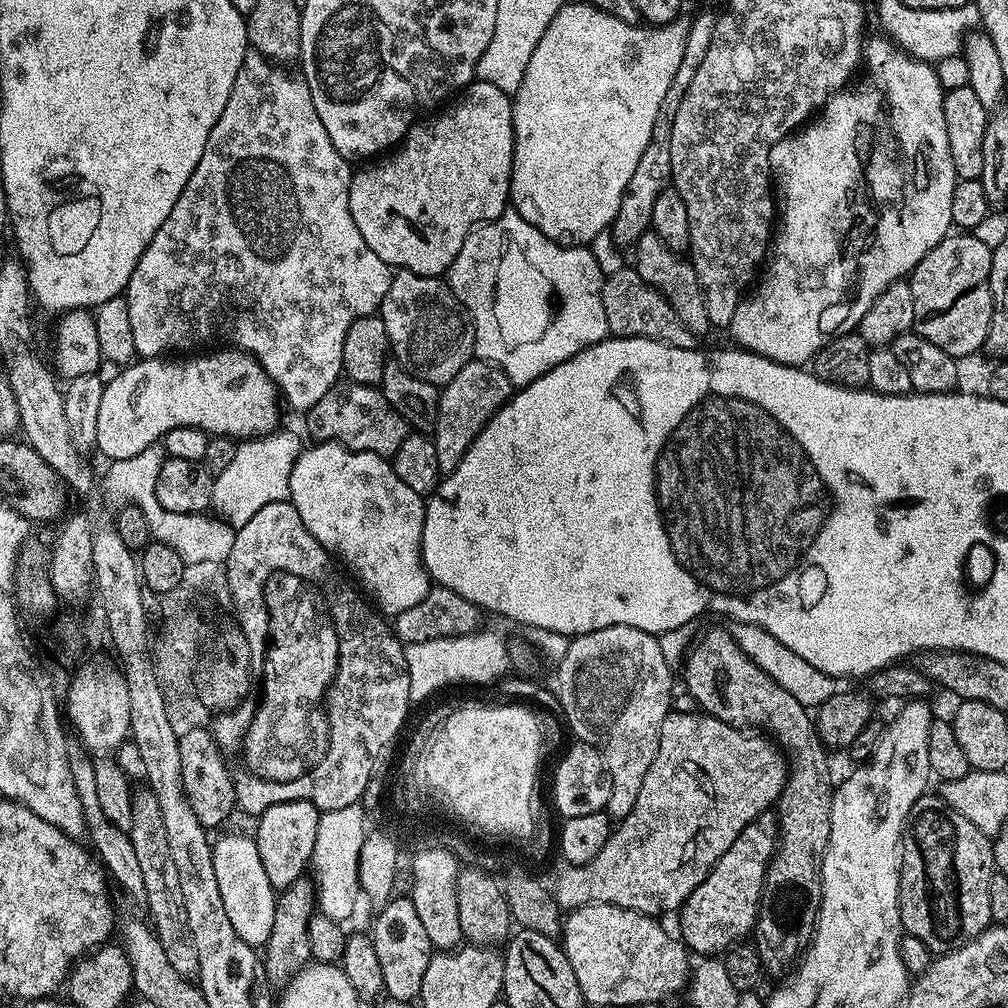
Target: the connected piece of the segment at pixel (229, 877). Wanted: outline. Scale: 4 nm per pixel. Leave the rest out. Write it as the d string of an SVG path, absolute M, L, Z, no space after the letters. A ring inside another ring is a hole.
M232 832L212 845L215 877L218 878L218 894L222 894L222 906L226 906L226 918L234 925L238 938L253 946L264 946L271 936L277 905L277 889L270 886L266 869L258 854L258 846L251 835Z

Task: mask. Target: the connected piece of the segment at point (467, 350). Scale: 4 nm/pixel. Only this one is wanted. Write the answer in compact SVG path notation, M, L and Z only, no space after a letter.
M397 271L390 290L386 290L386 298L382 298L378 314L386 326L391 355L413 376L443 386L474 359L476 330L467 310L443 279Z

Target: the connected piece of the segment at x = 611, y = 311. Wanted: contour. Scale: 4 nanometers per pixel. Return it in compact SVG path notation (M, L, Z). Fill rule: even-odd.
M628 266L607 273L602 286L602 310L606 310L606 322L612 336L650 338L675 348L681 347L682 329L678 314L674 314L674 306L670 306L668 299L657 288L647 284L635 267Z

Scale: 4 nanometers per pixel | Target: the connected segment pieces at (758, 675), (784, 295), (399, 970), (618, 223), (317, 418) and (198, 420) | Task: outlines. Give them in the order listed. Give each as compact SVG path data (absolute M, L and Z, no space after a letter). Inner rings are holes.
M708 628L700 636L700 641L689 647L683 661L684 684L687 695L696 699L699 711L718 718L727 724L747 726L752 730L763 730L775 740L790 761L788 781L778 801L778 819L780 822L780 839L776 853L768 864L768 873L764 879L764 889L760 895L760 914L756 917L754 929L754 947L758 950L764 971L769 977L783 978L795 969L798 961L812 943L816 929L816 915L820 909L820 863L830 838L830 810L834 779L832 768L828 765L829 753L816 731L816 721L790 690L782 690L766 670L762 670L738 646L735 635L724 628Z
M877 34L873 40L871 37L865 43L862 64L865 69L868 67L868 73L860 81L857 79L851 86L845 86L839 92L835 92L826 101L819 115L799 135L789 134L782 137L770 150L768 159L770 180L773 185L778 186L778 231L770 244L770 259L767 261L766 271L734 310L730 333L732 332L733 338L740 343L737 345L743 351L755 352L756 355L764 356L779 364L807 365L816 357L818 350L822 350L822 346L829 344L834 337L857 331L862 322L862 314L870 310L874 298L878 298L878 294L882 294L886 286L890 286L896 280L903 280L911 274L918 266L918 262L922 262L924 255L934 250L934 246L938 246L938 242L942 242L953 227L950 218L950 201L954 198L954 186L958 177L954 170L954 162L950 158L950 142L946 138L944 117L946 89L938 82L935 67L927 60L919 60L906 54L893 40L889 40L883 34Z
M390 899L384 908L375 913L371 924L370 935L374 952L378 954L378 964L382 966L384 992L393 1000L415 1001L420 995L422 974L426 974L426 966L430 966L434 949L430 938L426 938L426 929L411 899Z
M715 11L713 13L704 12L696 21L693 19L688 27L686 54L682 54L682 66L678 66L678 74L674 74L674 82L670 82L670 90L666 90L666 98L662 102L662 106L658 110L658 118L654 122L652 141L646 146L642 158L638 158L638 170L634 170L634 178L630 178L624 191L622 206L618 206L618 214L610 225L610 236L613 236L620 244L635 245L636 239L653 227L654 202L657 201L658 194L662 194L662 190L669 187L672 178L670 130L674 130L674 118L678 114L678 106L682 102L686 90L690 90L690 82L694 78L698 66L702 66L702 58L706 58L706 50L710 50L717 19Z
M353 380L338 382L306 413L308 432L316 442L335 440L354 452L373 452L385 458L391 458L402 446L410 434L410 425L390 402L386 402L379 387L371 384L359 384Z
M216 350L213 356L200 356L204 354L192 354L187 358L140 358L135 362L121 367L120 372L113 380L109 379L102 390L102 403L98 409L98 438L96 439L95 451L101 452L105 456L105 461L111 462L124 458L131 458L136 454L146 450L152 445L159 445L163 441L164 435L178 426L190 426L191 428L200 428L202 431L212 436L231 436L233 438L255 438L257 436L269 436L271 432L277 431L280 424L280 408L282 409L282 400L278 395L278 389L275 382L266 374L255 356L250 356L246 352L239 350Z

